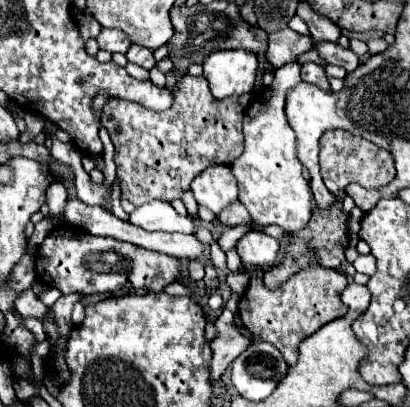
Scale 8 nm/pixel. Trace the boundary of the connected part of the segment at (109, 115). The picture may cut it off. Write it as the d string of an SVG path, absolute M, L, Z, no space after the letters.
M187 74L179 84L179 92L175 94L173 106L165 112L151 112L145 110L143 106L137 106L135 102L111 98L103 106L101 124L107 128L115 144L115 164L117 164L117 176L121 178L123 198L135 206L141 206L151 200L171 202L175 198L181 198L181 194L189 190L189 184L197 174L201 174L201 170L213 164L231 164L237 156L241 156L243 152L241 120L243 120L243 108L239 106L237 98L215 100L203 76L195 78Z

